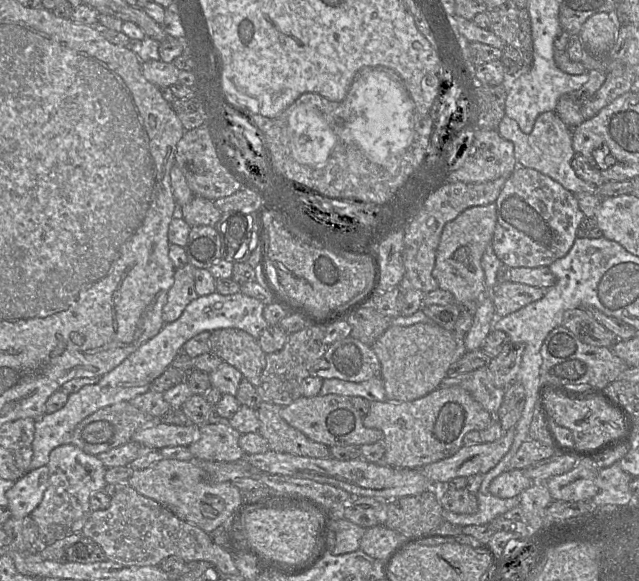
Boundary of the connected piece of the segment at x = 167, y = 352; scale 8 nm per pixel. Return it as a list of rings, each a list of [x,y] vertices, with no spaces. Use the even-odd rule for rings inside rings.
[[[214,292],[192,300],[179,318],[166,323],[157,335],[142,344],[116,368],[102,376],[98,383],[87,385],[76,393],[69,394],[63,408],[36,419],[32,443],[33,457],[29,469],[34,470],[47,465],[51,451],[58,446],[70,444],[75,428],[89,415],[106,406],[131,401],[150,390],[152,382],[170,365],[172,366],[172,361],[183,345],[197,334],[222,328],[237,328],[258,340],[262,330],[268,326],[263,315],[264,308],[265,305],[260,300],[241,292],[230,295]]]

